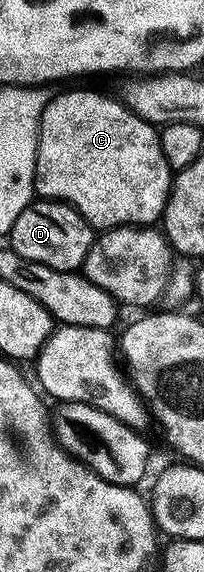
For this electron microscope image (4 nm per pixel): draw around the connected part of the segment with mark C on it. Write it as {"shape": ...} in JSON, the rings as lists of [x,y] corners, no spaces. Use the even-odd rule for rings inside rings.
{"shape":[[[69,91],[58,99],[50,98],[43,113],[37,154],[37,195],[42,200],[68,203],[94,229],[145,229],[162,222],[174,178],[171,165],[163,157],[158,128],[141,120],[124,102],[116,103],[97,91]]]}

